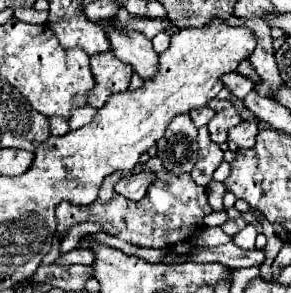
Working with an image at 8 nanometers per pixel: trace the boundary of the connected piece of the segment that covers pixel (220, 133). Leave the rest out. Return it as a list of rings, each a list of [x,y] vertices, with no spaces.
[[[213,98],[209,102],[209,108],[215,110],[215,116],[207,124],[209,134],[211,134],[211,140],[217,142],[217,144],[223,144],[223,142],[227,142],[227,130],[231,126],[237,126],[239,122],[243,122],[243,118],[241,118],[239,110],[233,106],[231,100]]]

